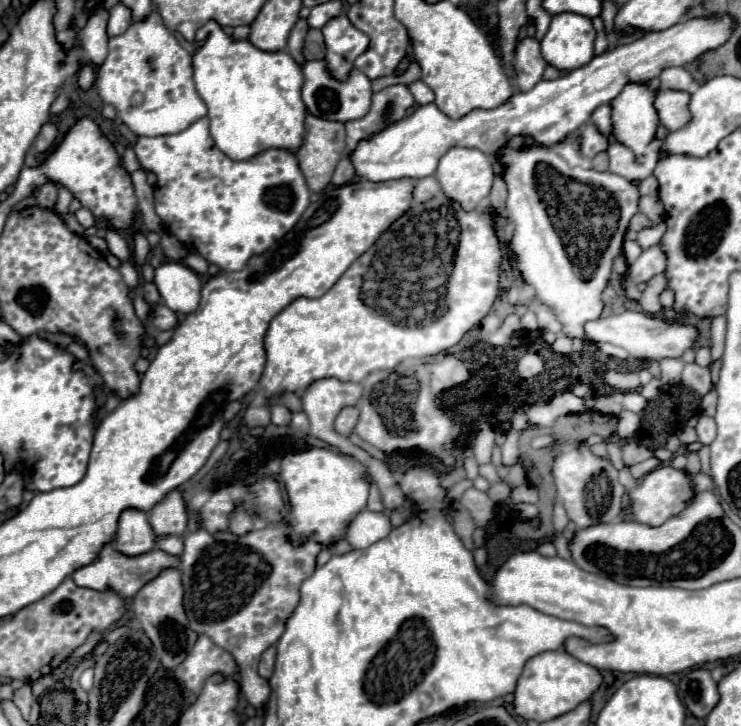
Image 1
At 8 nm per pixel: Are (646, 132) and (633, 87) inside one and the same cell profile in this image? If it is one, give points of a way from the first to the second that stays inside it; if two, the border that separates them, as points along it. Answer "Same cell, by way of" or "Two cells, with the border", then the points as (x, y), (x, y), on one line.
Same cell, by way of (640, 109)

